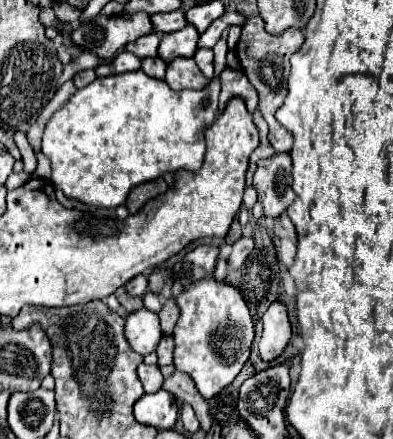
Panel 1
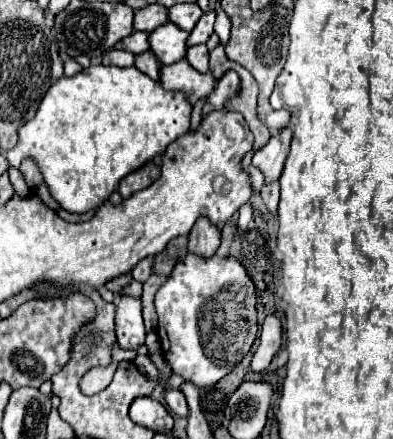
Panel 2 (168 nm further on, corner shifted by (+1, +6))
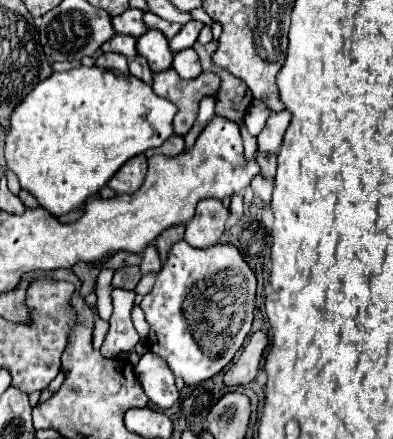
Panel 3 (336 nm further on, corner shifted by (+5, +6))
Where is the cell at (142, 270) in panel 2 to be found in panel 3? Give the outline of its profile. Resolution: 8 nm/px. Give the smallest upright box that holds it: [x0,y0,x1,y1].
[141,244,161,274]

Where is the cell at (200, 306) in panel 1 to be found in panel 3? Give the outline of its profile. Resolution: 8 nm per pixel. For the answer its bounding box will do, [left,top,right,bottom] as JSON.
[141,240,255,384]

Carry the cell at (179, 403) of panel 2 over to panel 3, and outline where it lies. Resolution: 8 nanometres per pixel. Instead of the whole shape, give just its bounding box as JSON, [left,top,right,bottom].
[135,352,179,410]

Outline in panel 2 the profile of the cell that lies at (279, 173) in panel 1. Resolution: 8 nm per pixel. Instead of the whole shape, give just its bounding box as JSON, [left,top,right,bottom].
[253,128,291,182]

